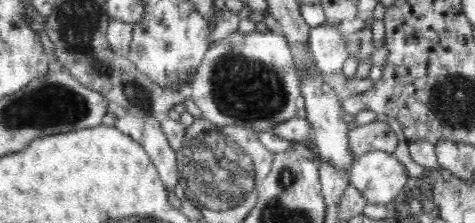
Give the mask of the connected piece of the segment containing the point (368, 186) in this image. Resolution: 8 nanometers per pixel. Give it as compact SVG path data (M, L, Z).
M382 150L359 155L350 168L350 184L356 186L368 204L392 207L408 180L406 168L395 155Z

